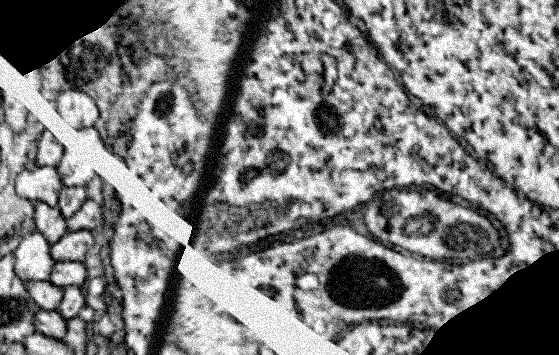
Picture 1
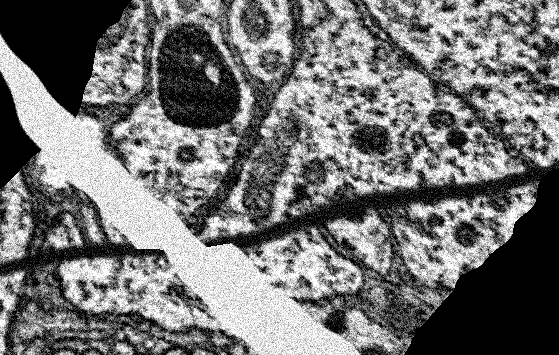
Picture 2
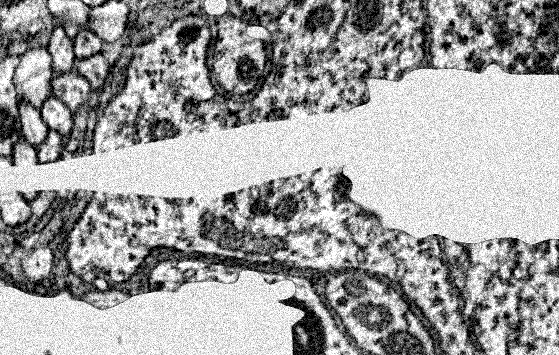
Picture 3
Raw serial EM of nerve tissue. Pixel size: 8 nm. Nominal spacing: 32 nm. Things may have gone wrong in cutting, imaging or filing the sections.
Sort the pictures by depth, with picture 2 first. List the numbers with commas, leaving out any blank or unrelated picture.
2, 3, 1

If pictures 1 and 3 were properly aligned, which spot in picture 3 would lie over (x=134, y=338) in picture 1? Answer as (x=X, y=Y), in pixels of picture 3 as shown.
(x=77, y=235)

